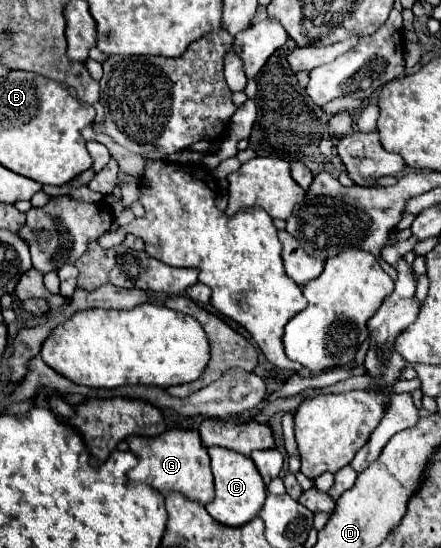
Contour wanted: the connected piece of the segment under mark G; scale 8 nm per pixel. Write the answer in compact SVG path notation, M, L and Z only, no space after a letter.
M169 429L159 437L137 437L131 435L127 439L129 449L139 457L139 463L127 473L131 481L147 483L155 491L167 495L171 491L183 493L191 501L199 501L201 505L213 501L215 497L214 479L211 471L207 449L203 447L199 433L183 431L183 429Z

